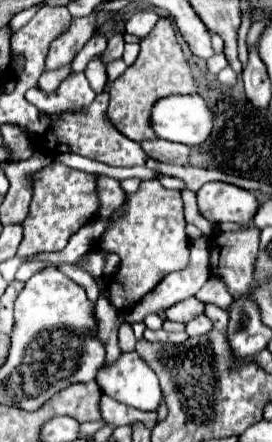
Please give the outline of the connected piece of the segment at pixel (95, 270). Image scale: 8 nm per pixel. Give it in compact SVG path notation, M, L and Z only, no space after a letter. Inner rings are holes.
M94 250L94 252L90 252L88 264L78 262L78 266L82 266L84 270L88 270L92 276L102 276L102 268L104 268L104 256L106 256L106 252L102 252L102 250Z

